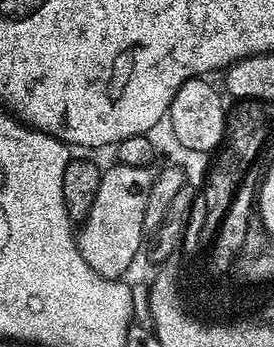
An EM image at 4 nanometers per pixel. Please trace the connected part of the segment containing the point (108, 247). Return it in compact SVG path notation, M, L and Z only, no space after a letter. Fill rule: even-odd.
M122 163L112 166L102 170L99 193L95 193L95 201L85 214L75 238L77 252L83 261L87 261L87 265L91 265L91 269L95 269L95 273L104 279L120 280L141 247L141 235L146 234L143 213L154 172L149 167L132 167Z

